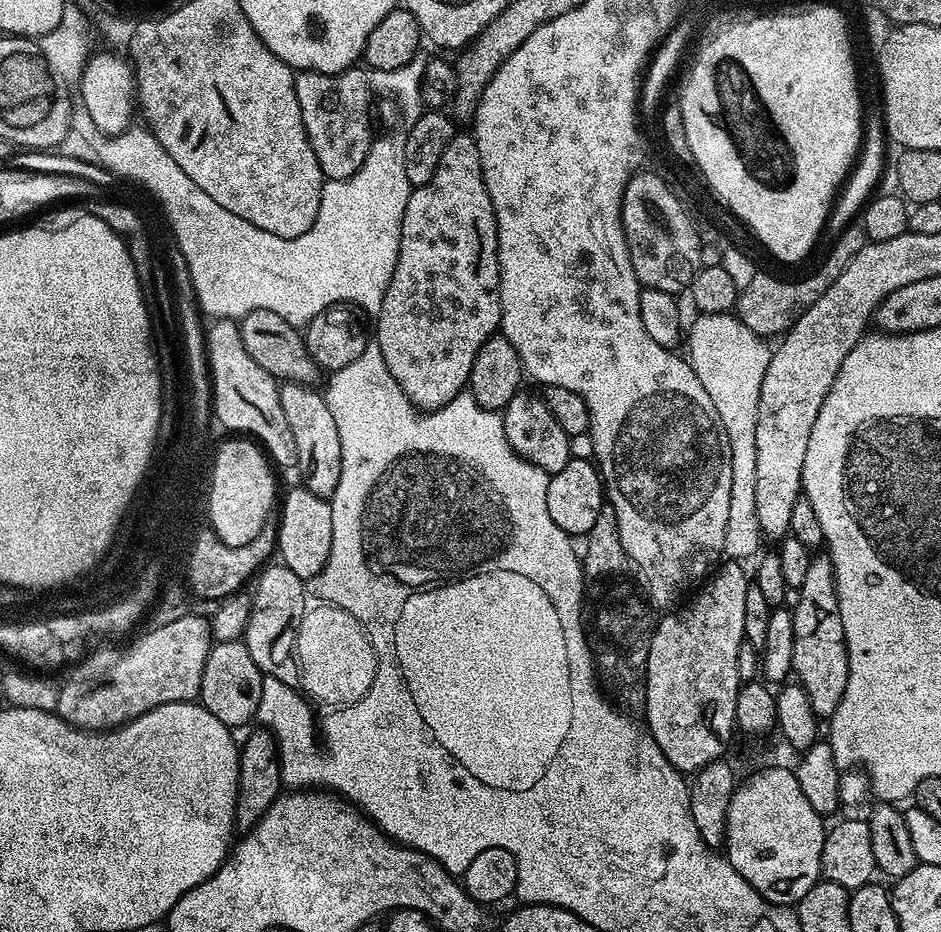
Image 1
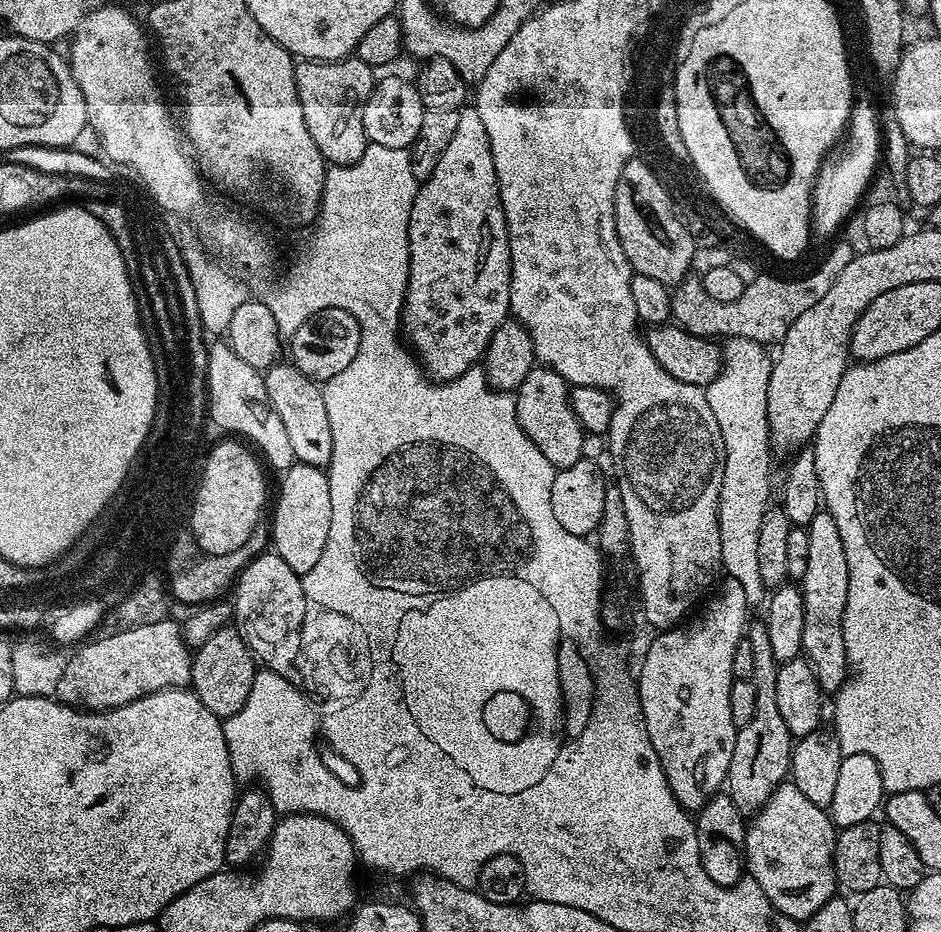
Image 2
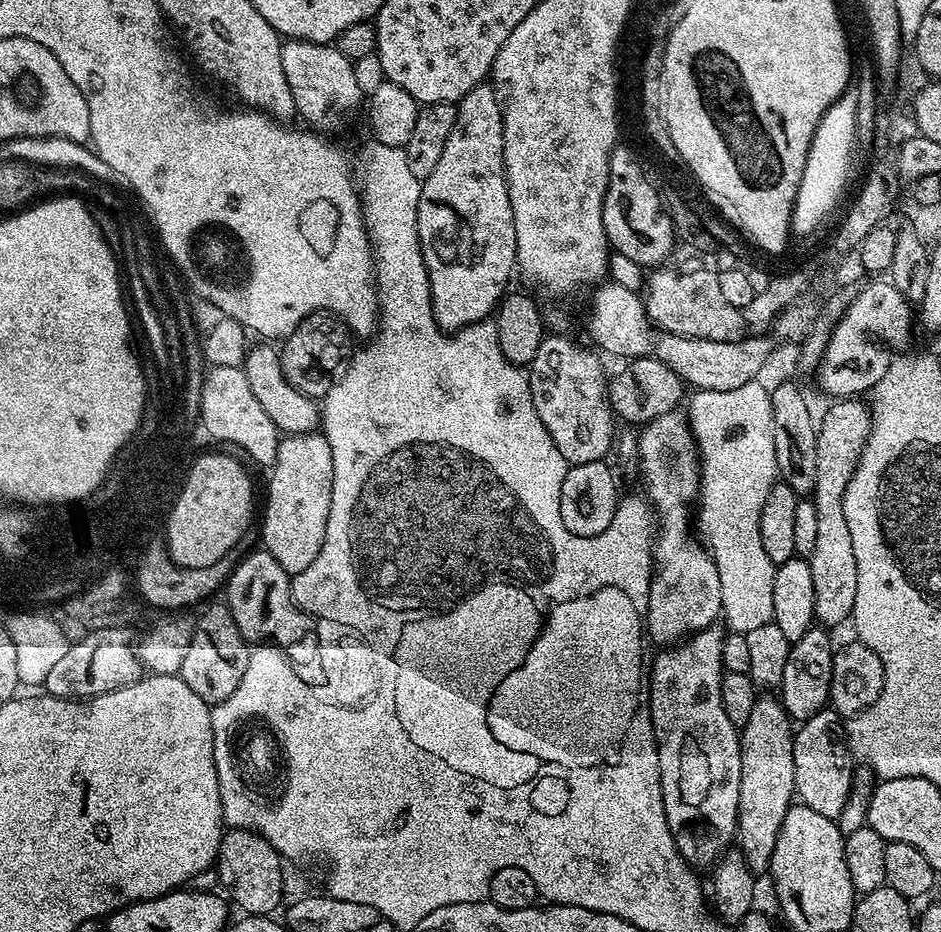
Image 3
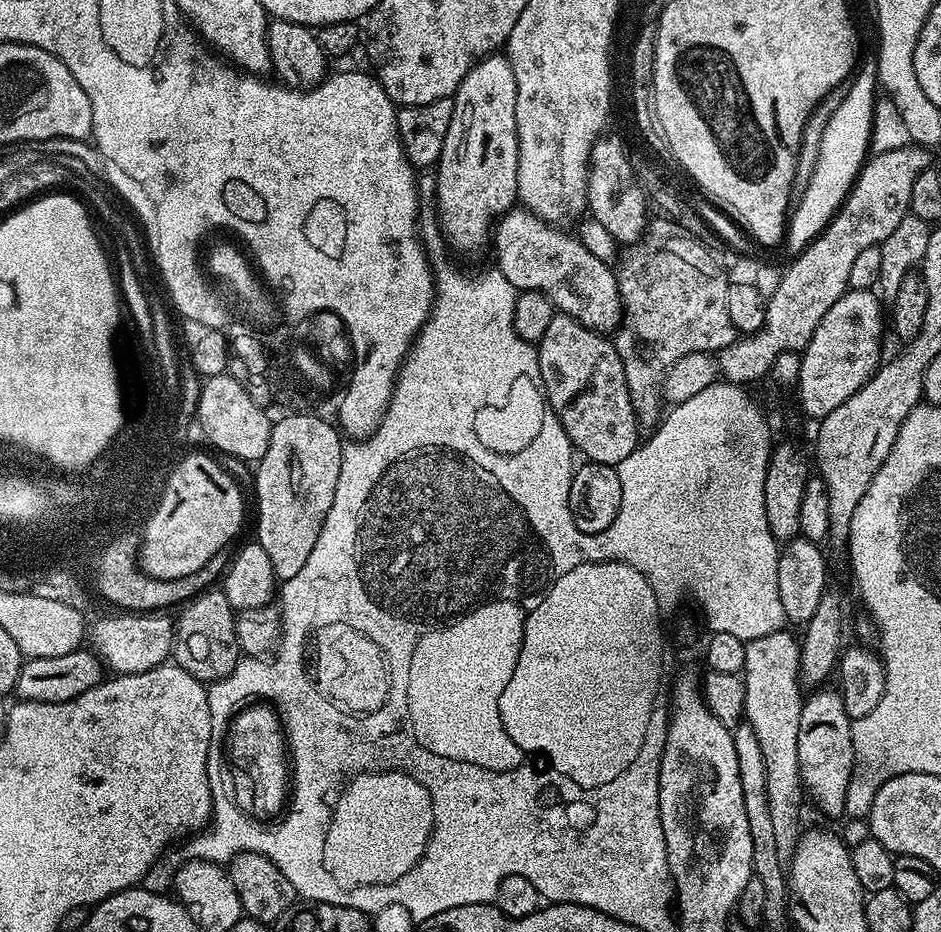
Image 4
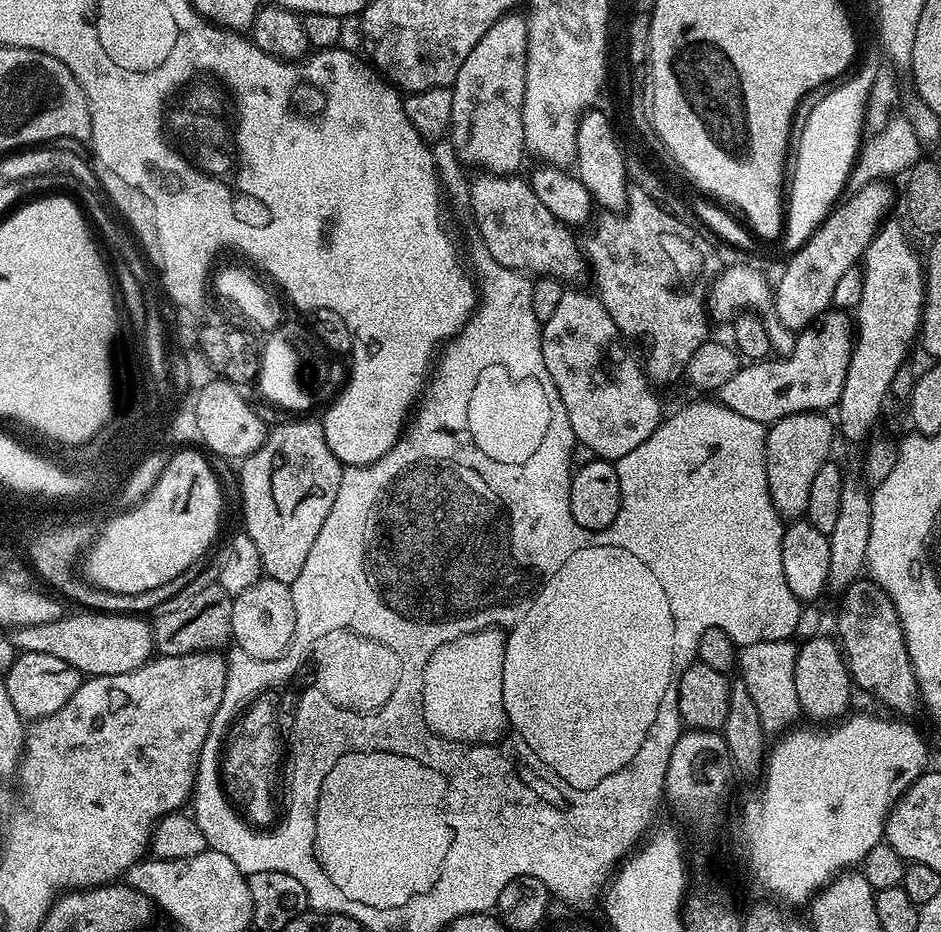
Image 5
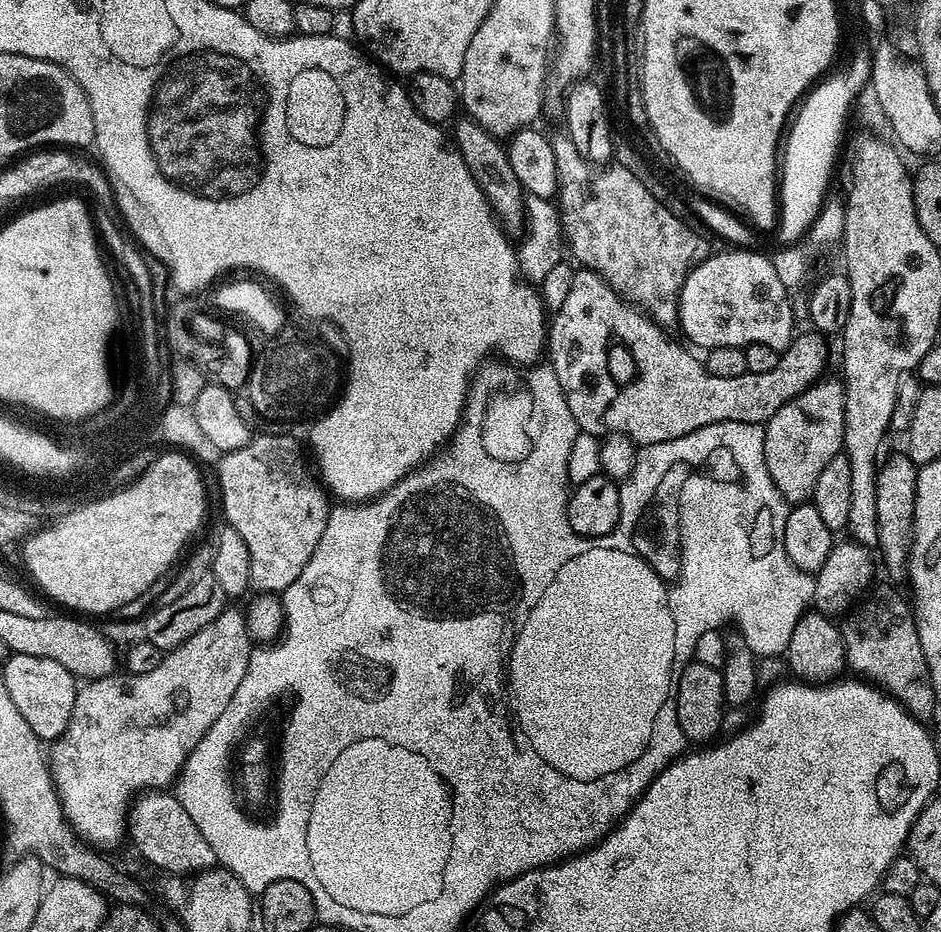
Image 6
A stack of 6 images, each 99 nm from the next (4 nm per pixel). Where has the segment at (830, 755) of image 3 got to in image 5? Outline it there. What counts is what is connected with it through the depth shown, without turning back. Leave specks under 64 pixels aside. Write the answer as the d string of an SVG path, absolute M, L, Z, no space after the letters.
M819 634L797 647L794 662L794 685L797 690L799 711L808 715L812 722L836 722L849 711L848 703L852 700L854 683L845 661L841 646L833 637Z

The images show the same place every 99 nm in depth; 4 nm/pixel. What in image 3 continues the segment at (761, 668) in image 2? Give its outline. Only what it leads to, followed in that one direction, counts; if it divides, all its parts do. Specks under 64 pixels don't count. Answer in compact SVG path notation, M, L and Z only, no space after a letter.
M763 693L757 695L753 713L746 726L740 730L740 757L742 758L742 778L739 780L739 818L737 820L738 848L747 862L749 870L755 876L768 872L769 860L773 856L774 843L777 842L782 822L791 808L796 783L794 782L793 721L782 703L775 695Z

